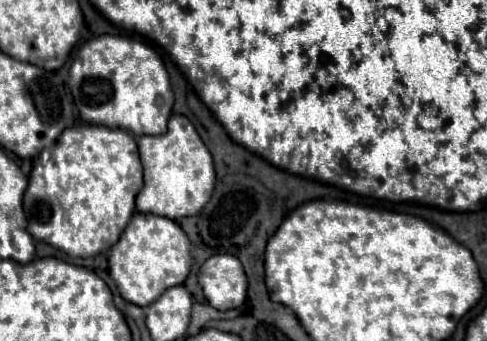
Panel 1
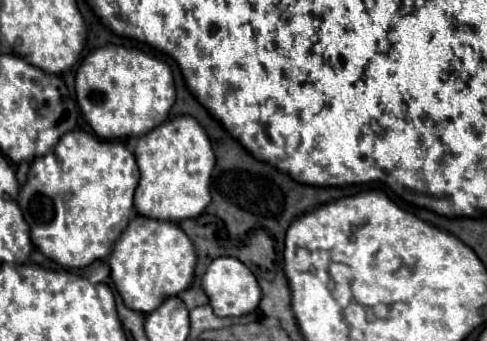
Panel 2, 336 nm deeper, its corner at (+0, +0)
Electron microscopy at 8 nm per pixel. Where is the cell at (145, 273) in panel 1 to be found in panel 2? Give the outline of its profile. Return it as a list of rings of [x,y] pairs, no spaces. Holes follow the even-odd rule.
[[[137,215],[117,239],[108,265],[111,279],[125,305],[139,313],[151,313],[163,299],[179,295],[191,285],[195,261],[195,247],[177,223]]]

